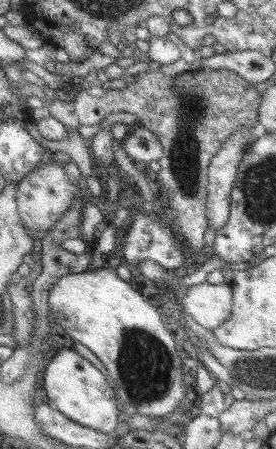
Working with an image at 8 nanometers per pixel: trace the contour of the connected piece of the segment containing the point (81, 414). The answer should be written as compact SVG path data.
M63 348L48 361L42 377L42 387L48 396L47 405L71 421L100 433L114 433L119 423L115 392L106 376L76 350Z

